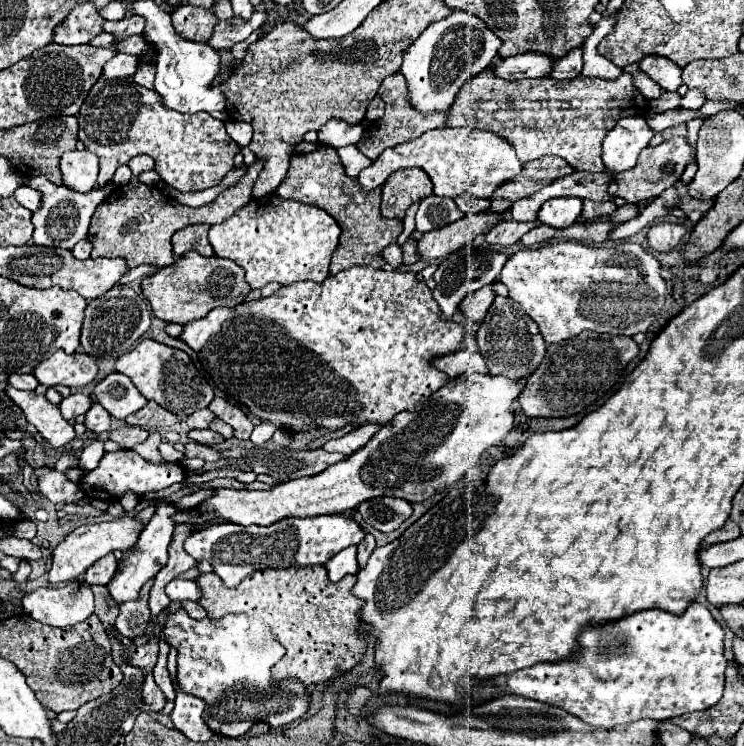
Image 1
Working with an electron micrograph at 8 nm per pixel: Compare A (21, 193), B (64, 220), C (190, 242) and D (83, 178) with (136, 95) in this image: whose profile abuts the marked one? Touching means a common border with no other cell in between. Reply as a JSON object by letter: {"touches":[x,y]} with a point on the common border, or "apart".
{"A":"apart","B":{"touches":[104,184]},"C":"apart","D":{"touches":[98,164]}}

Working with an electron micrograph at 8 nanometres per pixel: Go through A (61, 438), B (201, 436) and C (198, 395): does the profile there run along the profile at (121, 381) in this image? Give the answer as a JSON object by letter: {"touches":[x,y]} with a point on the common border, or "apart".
{"A":"apart","B":"apart","C":{"touches":[133,384]}}

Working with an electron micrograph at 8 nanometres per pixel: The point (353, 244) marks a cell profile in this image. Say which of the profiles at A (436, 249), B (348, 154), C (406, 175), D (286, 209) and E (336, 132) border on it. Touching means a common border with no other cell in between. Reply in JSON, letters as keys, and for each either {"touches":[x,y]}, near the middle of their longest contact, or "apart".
{"A":"apart","B":{"touches":[343,166]},"C":{"touches":[380,207]},"D":{"touches":[321,209]},"E":{"touches":[329,145]}}

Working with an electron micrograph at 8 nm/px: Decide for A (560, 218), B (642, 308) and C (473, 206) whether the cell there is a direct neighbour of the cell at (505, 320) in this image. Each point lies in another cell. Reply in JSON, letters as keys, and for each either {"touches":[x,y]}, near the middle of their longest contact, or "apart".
{"A":"apart","B":{"touches":[529,317]},"C":"apart"}

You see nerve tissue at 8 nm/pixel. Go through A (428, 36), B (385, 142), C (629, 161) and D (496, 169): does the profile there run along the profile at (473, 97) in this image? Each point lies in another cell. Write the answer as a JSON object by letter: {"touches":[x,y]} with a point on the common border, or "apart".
{"A":{"touches":[465,83]},"B":{"touches":[446,118]},"C":{"touches":[609,131]},"D":{"touches":[492,134]}}

